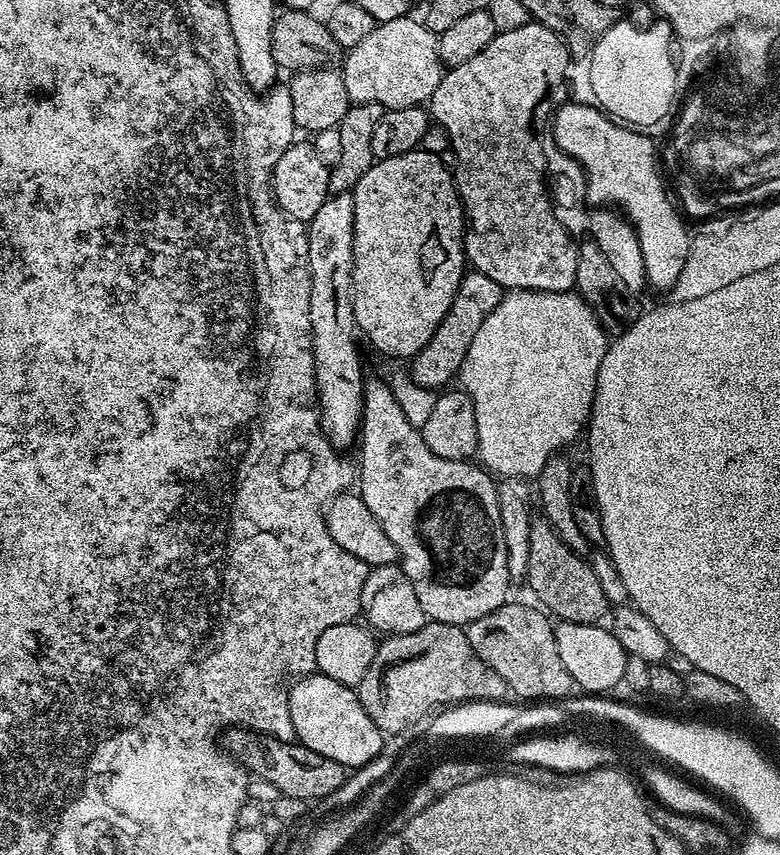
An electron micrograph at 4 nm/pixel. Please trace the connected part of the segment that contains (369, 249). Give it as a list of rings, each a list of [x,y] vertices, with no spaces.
[[[423,150],[407,152],[398,158],[375,161],[352,189],[354,224],[352,226],[352,313],[357,329],[388,356],[417,356],[430,342],[438,322],[446,318],[450,302],[466,271],[464,254],[464,205],[456,190],[453,173],[439,155]]]

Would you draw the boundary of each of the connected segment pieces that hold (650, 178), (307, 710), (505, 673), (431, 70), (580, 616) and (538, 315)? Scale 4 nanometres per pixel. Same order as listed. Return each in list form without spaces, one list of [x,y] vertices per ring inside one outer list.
[[[589,104],[562,105],[552,116],[552,136],[561,151],[579,164],[592,206],[611,206],[619,210],[635,228],[649,285],[653,289],[671,290],[681,283],[688,268],[689,229],[684,228],[673,197],[670,192],[668,197],[656,173],[653,137],[616,124],[599,107]]]
[[[319,674],[302,676],[288,690],[290,722],[294,722],[295,739],[314,754],[330,758],[345,769],[360,768],[382,751],[385,733],[374,726],[370,714],[362,706],[359,695],[349,685],[334,682]]]
[[[515,602],[504,604],[498,610],[468,624],[465,627],[467,640],[482,662],[501,675],[514,696],[520,697],[517,699],[528,702],[565,699],[571,695],[569,692],[573,691],[575,684],[559,657],[557,642],[554,640],[555,627],[539,607],[532,606]]]
[[[406,15],[394,22],[377,24],[374,30],[370,30],[370,34],[366,34],[366,38],[362,38],[362,42],[358,42],[358,46],[347,49],[342,60],[342,71],[346,82],[346,94],[352,104],[380,104],[387,110],[419,108],[431,101],[434,86],[438,86],[442,75],[442,65],[436,45],[438,36],[419,19],[412,19],[411,15]]]
[[[545,520],[532,522],[524,582],[536,596],[535,601],[559,621],[597,623],[602,620],[601,617],[604,612],[607,613],[610,606],[589,561],[572,552]]]
[[[517,288],[501,295],[482,326],[478,326],[458,373],[459,387],[474,406],[479,463],[493,477],[535,478],[551,456],[574,443],[576,435],[585,431],[592,415],[598,366],[602,366],[609,343],[609,333],[605,332],[579,291],[535,292]]]

